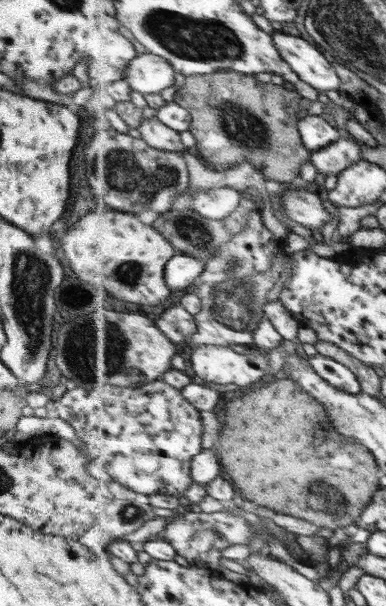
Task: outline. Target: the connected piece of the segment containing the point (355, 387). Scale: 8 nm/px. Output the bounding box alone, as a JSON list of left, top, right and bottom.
[309,353,363,395]

